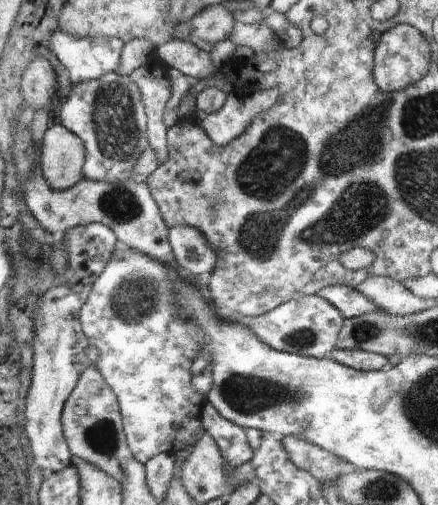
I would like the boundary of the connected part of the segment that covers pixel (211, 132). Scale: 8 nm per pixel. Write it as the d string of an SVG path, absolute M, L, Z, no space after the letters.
M270 89L254 93L250 98L240 99L230 90L222 108L210 114L196 112L192 118L214 144L227 145L246 130L254 116L276 104L278 93L278 90Z

